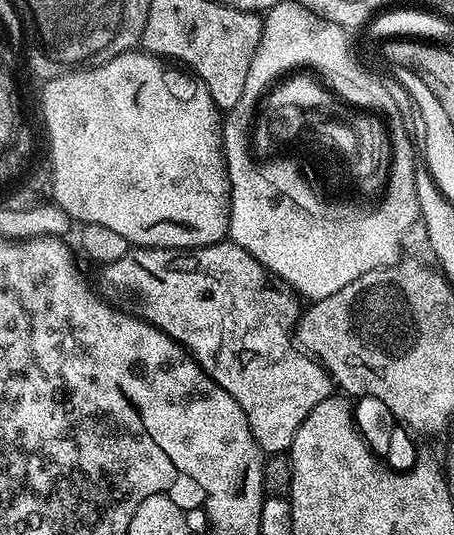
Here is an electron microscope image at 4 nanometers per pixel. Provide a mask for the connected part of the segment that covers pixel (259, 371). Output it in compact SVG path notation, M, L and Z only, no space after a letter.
M227 239L202 249L134 247L126 257L103 264L100 271L96 289L107 302L120 303L125 312L141 317L177 341L210 378L240 403L263 454L286 453L312 407L331 396L326 370L313 357L296 348L292 330L300 316L299 302L289 292L281 293L277 284L269 285L267 270L233 241Z

